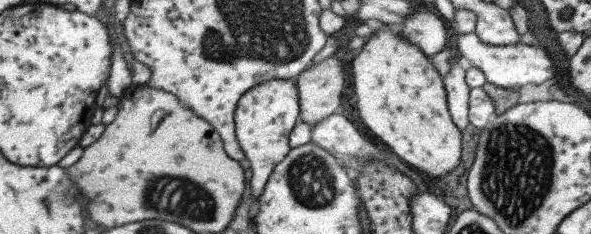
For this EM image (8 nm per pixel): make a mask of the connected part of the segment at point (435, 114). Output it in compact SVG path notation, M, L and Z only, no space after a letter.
M390 28L375 29L365 40L361 50L355 53L351 62L353 93L357 97L357 117L361 123L383 141L399 159L429 177L441 177L450 173L461 159L461 131L452 122L447 106L446 94L441 76L430 64L429 58Z

